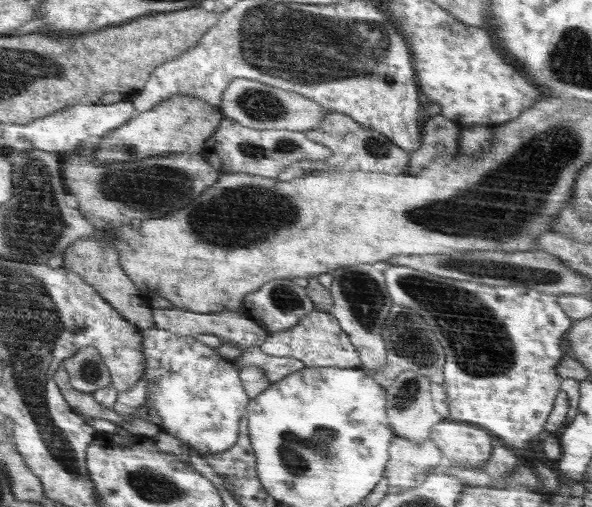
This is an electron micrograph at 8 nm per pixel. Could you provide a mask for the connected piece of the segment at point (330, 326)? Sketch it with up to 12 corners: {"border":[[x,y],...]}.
{"border":[[316,309],[269,333],[268,355],[308,367],[363,365],[331,312]]}

